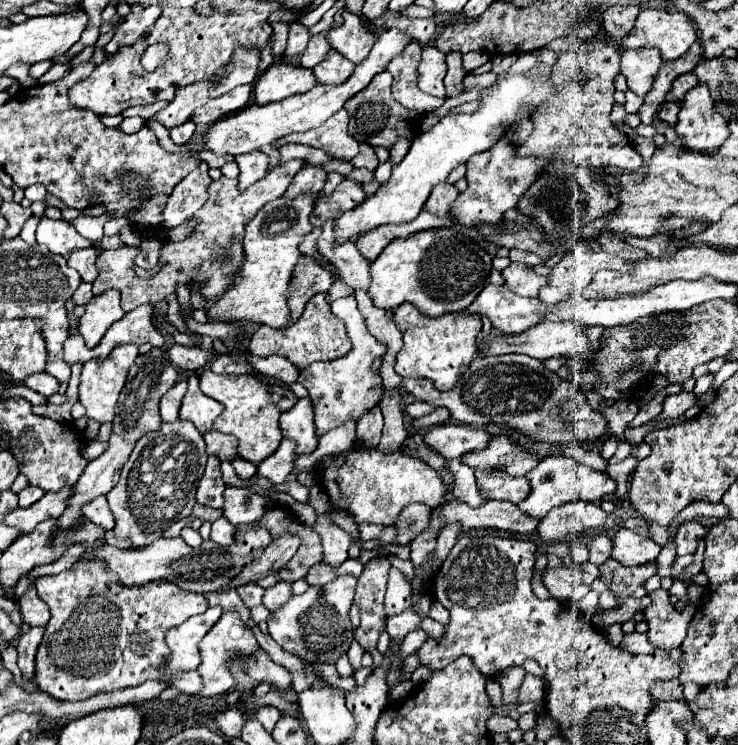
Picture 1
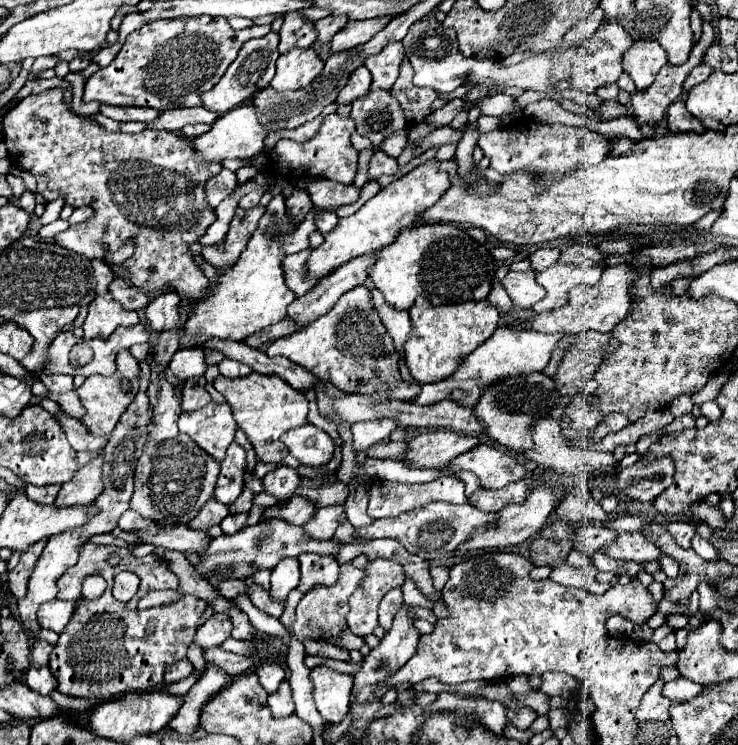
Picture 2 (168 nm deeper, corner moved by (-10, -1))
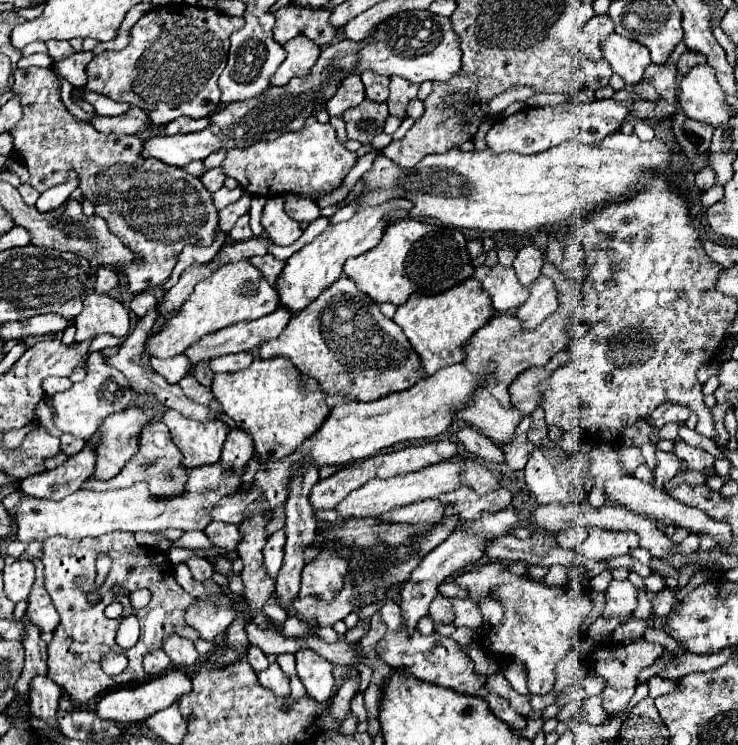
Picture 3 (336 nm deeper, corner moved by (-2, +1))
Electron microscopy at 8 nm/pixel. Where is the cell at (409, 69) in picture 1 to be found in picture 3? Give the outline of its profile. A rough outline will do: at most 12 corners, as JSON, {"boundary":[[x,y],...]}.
{"boundary":[[390,78],[390,116],[406,118],[406,106],[418,86],[404,78]]}

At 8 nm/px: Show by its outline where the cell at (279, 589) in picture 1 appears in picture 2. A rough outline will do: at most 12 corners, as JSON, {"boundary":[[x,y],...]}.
{"boundary":[[296,558],[272,568],[270,596],[278,602],[298,586]]}

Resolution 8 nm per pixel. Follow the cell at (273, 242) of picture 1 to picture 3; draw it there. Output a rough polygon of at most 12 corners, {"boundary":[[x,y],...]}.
{"boundary":[[248,258],[198,282],[148,340],[170,358],[238,320],[272,314],[278,292]]}

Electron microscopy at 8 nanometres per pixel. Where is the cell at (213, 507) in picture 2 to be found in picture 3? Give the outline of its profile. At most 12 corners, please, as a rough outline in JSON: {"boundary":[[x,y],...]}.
{"boundary":[[190,470],[158,502],[146,482],[22,498],[16,540],[204,530],[242,474]]}

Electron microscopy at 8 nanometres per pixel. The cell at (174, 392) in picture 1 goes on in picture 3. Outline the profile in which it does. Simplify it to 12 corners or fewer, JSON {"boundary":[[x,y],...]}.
{"boundary":[[192,374],[178,384],[192,402],[208,406],[210,388],[204,388]]}

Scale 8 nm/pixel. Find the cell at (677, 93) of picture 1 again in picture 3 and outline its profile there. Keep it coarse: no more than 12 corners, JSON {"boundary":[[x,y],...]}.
{"boundary":[[686,50],[678,60],[678,74],[706,62],[702,54]]}

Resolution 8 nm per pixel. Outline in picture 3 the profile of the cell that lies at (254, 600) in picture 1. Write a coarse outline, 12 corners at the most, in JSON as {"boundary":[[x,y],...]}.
{"boundary":[[200,556],[186,560],[192,576],[200,582],[212,580],[214,568]]}

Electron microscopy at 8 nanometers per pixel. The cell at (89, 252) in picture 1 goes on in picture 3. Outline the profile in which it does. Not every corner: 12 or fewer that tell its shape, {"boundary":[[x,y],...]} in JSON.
{"boundary":[[96,268],[94,292],[106,294],[118,286],[118,272]]}

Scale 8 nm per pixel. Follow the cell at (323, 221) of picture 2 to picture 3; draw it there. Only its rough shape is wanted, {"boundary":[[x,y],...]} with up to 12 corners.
{"boundary":[[290,196],[286,214],[296,222],[320,218],[316,202]]}

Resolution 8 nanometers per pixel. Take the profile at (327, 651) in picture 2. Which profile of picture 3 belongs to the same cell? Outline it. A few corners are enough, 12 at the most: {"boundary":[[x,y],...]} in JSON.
{"boundary":[[266,603],[263,612],[276,625],[287,613],[277,604]]}

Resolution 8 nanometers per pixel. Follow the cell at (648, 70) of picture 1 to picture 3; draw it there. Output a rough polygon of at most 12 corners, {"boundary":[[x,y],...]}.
{"boundary":[[618,34],[602,42],[612,70],[628,86],[650,64],[646,46]]}

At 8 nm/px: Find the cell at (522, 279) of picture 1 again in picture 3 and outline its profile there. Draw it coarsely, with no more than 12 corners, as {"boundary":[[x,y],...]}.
{"boundary":[[476,268],[474,278],[500,312],[530,296],[514,268]]}

